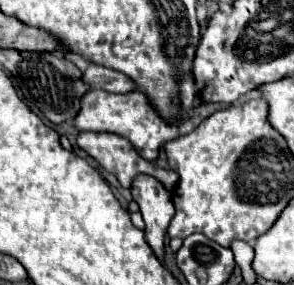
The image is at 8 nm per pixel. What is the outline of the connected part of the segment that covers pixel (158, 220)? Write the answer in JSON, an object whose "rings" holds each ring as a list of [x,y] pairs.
{"rings":[[[139,174],[131,186],[133,200],[139,204],[139,210],[145,220],[145,238],[159,260],[163,260],[163,238],[167,226],[175,214],[171,192],[153,176]]]}

